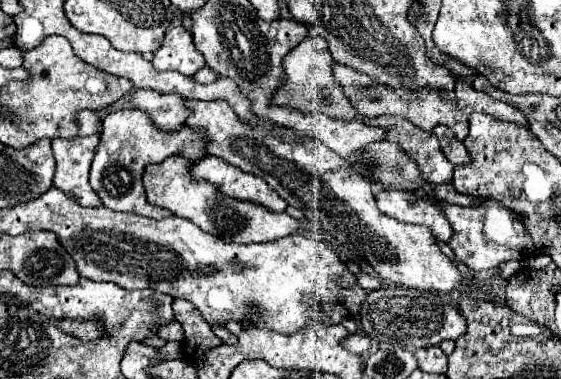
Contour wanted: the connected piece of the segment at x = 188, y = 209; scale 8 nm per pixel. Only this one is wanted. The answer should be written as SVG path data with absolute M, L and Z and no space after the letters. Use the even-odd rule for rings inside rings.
M173 154L159 164L147 166L143 172L143 186L149 204L167 208L179 214L181 218L191 220L203 232L209 232L227 242L235 242L235 244L273 242L281 236L293 234L299 228L299 222L291 218L287 212L271 212L255 202L241 202L223 196L215 184L193 180L193 164L189 166L189 162L181 154Z

